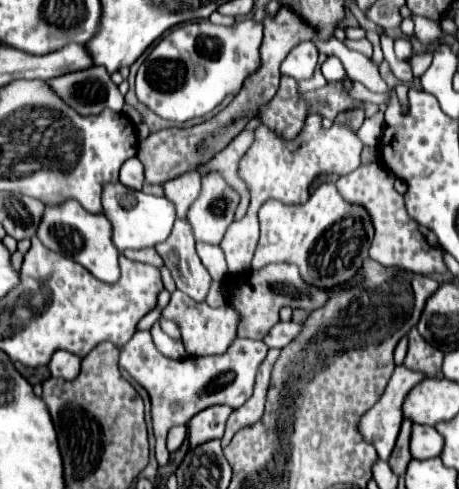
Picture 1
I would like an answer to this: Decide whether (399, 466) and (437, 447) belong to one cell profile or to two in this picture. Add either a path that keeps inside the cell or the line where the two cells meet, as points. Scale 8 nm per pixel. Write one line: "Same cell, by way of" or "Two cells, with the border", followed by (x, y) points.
Two cells, with the border (413, 459), (412, 452), (410, 451), (410, 439), (412, 436), (412, 429), (414, 424)

